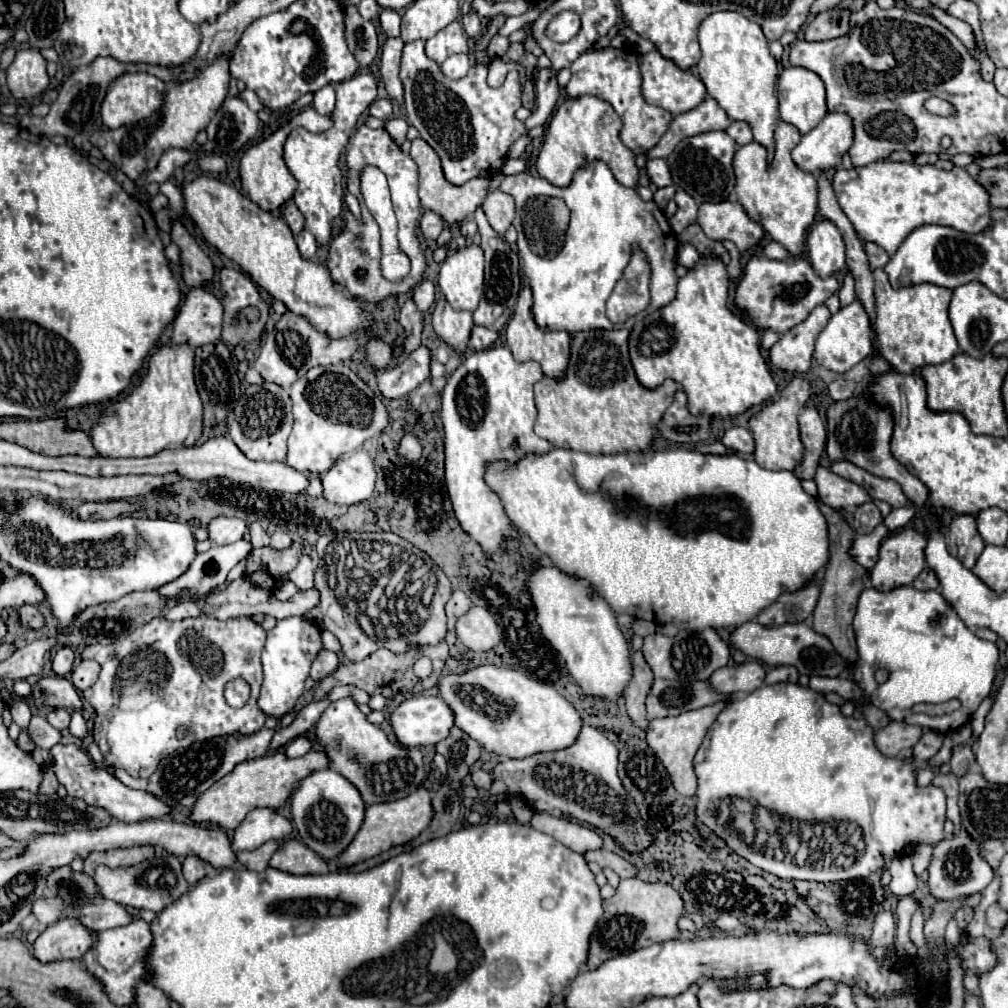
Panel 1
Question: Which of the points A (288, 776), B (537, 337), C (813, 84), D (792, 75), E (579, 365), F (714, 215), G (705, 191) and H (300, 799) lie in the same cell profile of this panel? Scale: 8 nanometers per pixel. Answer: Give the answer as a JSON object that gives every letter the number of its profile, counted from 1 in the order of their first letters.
{"A":1,"B":2,"C":3,"D":3,"E":4,"F":5,"G":6,"H":7}

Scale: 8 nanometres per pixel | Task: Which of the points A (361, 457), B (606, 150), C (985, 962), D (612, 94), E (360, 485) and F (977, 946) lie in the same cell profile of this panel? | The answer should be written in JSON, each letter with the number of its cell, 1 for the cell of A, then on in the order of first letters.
{"A":1,"B":2,"C":3,"D":4,"E":1,"F":3}

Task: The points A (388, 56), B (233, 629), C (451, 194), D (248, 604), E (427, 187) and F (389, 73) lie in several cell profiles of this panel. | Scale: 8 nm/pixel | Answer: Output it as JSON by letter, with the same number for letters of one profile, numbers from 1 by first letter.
{"A":1,"B":2,"C":3,"D":4,"E":3,"F":1}

